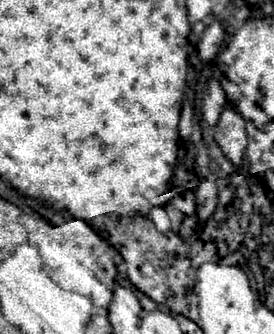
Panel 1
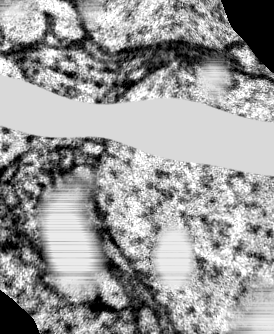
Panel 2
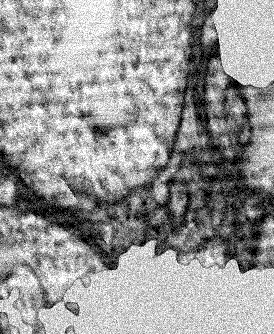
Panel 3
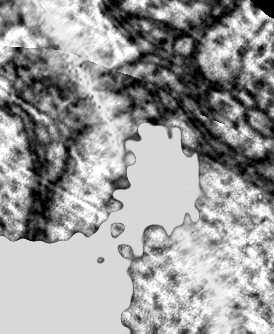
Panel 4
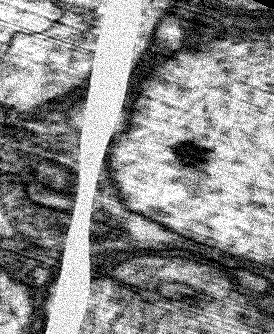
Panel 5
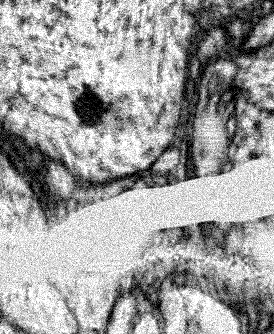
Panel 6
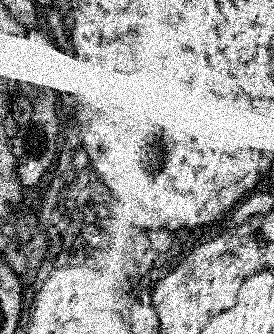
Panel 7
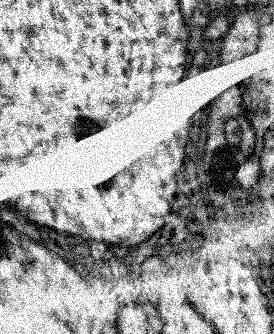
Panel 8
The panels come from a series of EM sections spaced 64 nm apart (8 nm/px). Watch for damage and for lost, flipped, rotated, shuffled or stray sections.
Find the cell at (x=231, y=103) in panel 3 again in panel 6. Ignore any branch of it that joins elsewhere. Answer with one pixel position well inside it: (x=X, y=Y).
(x=226, y=109)

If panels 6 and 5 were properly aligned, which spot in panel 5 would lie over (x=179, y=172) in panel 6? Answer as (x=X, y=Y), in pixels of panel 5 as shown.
(x=126, y=242)

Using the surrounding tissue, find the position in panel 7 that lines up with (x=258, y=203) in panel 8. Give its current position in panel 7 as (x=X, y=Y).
(x=19, y=200)

